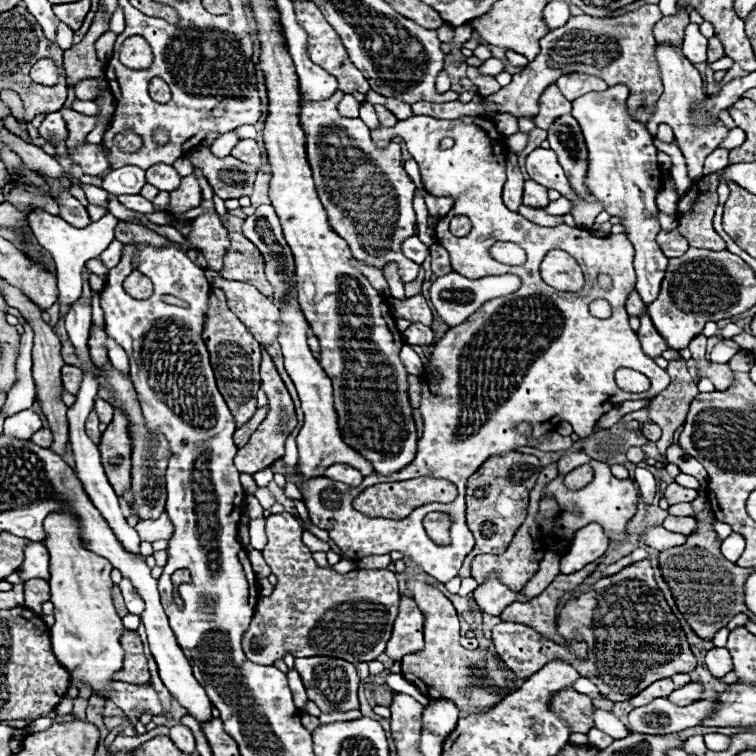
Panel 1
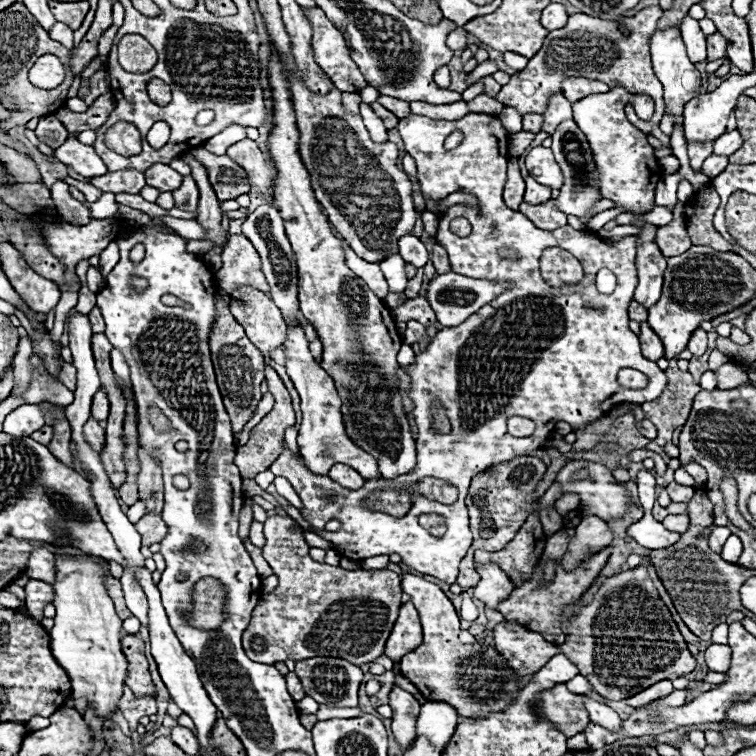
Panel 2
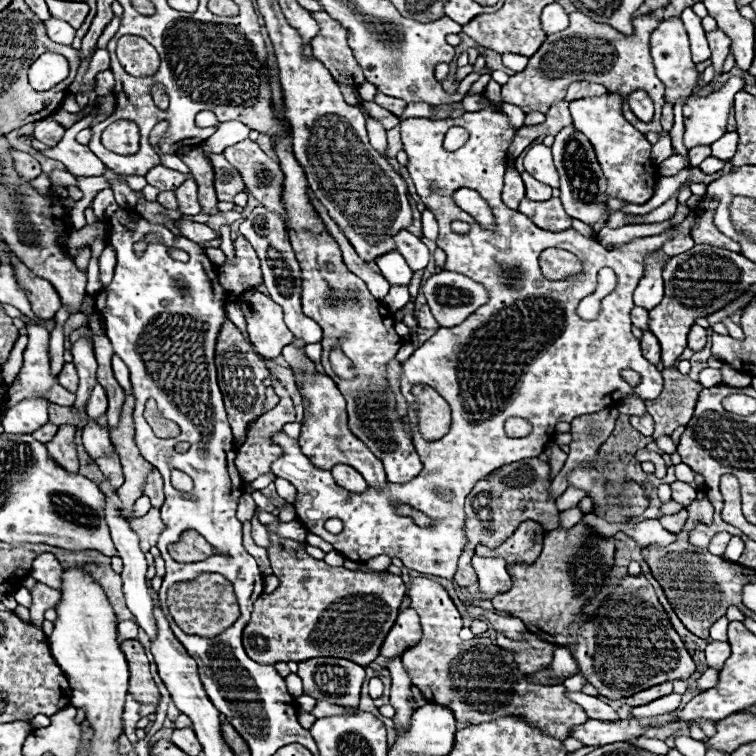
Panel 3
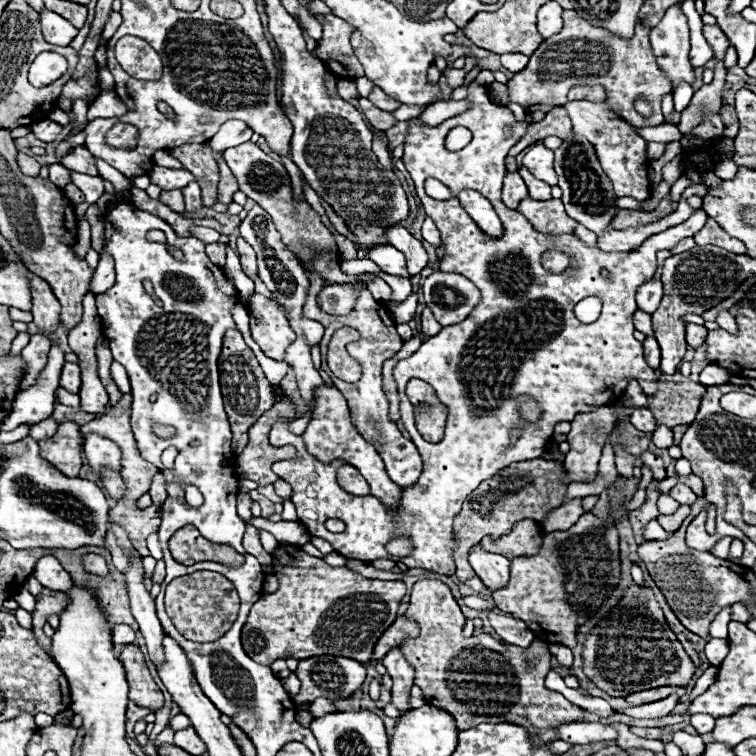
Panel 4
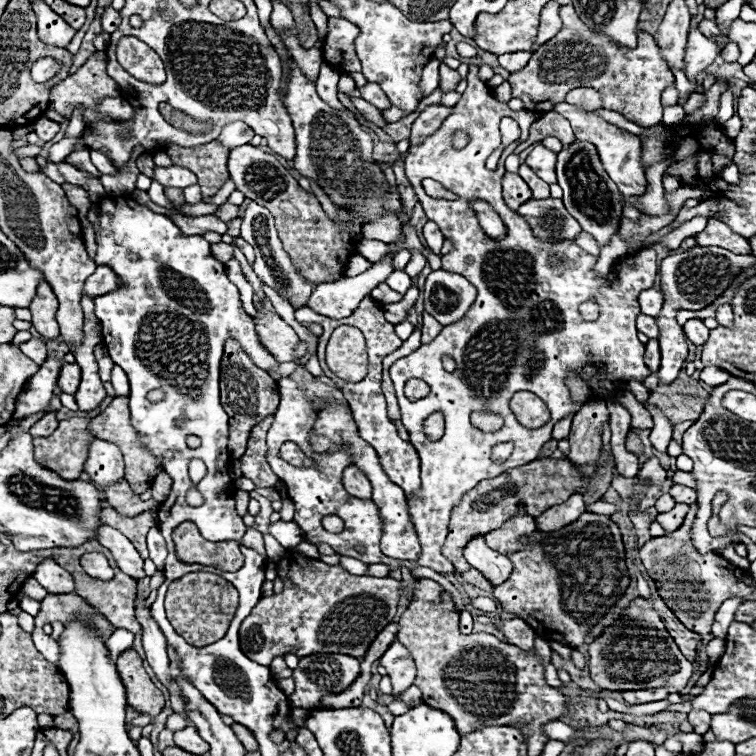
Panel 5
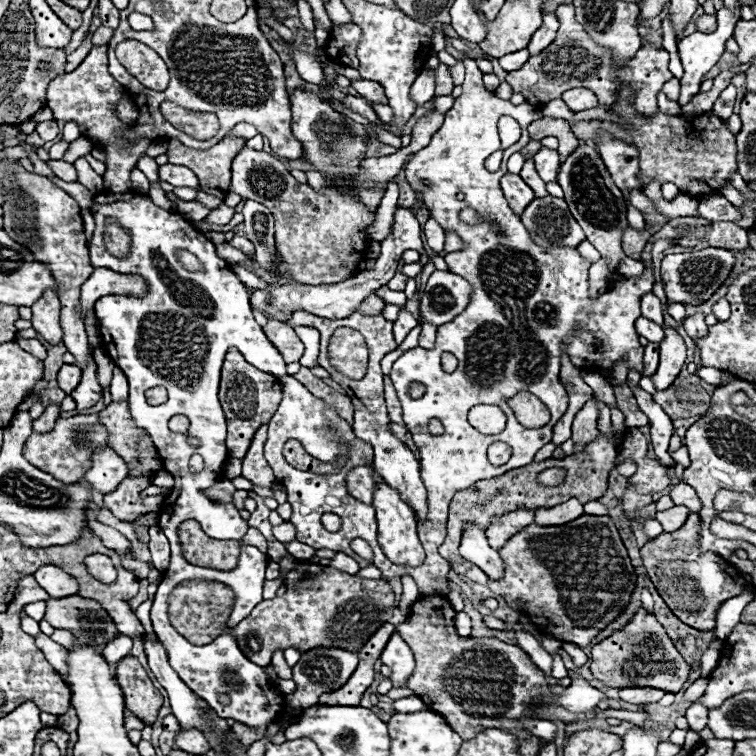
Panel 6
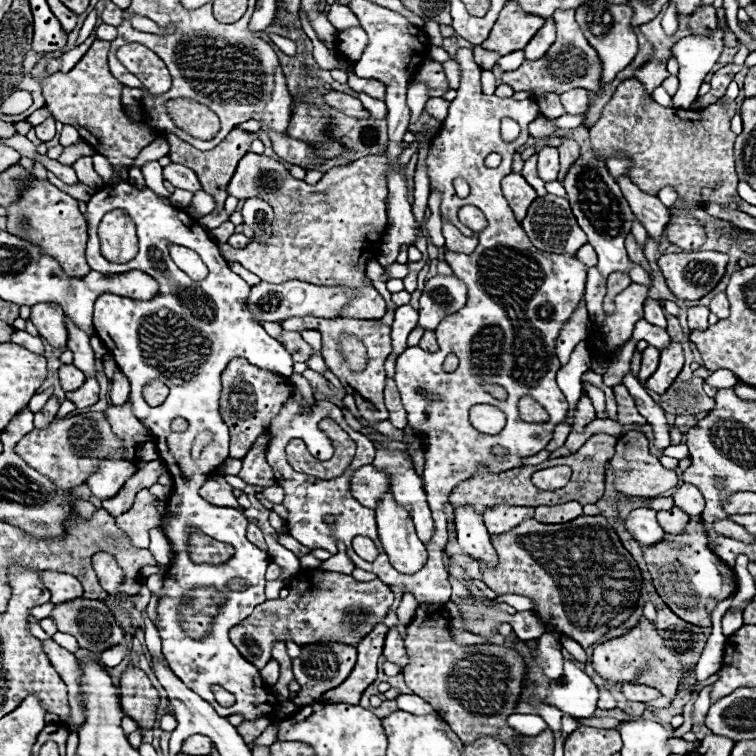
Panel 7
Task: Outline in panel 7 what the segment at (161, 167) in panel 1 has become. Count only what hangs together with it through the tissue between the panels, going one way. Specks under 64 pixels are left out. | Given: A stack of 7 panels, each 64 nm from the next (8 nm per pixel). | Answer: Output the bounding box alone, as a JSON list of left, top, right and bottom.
[164,164,202,192]

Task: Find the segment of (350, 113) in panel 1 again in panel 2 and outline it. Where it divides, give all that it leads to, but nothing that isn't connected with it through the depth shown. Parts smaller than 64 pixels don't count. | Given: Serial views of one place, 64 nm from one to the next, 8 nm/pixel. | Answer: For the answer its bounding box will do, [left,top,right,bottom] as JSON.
[342,92,360,112]

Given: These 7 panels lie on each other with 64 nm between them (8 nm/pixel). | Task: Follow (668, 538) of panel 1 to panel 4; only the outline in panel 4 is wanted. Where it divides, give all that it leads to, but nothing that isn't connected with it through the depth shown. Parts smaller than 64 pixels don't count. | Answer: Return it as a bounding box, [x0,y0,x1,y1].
[644,520,670,540]

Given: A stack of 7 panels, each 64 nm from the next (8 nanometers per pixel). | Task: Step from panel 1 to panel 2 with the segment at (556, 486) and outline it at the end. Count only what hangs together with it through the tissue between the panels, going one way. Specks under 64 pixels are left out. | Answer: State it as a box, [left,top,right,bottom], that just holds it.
[556,460,630,520]

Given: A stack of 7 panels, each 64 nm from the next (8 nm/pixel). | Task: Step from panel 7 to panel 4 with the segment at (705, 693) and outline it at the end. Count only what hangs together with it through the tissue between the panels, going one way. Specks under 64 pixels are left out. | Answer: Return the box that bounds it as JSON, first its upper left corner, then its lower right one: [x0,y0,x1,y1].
[690,714,714,734]

